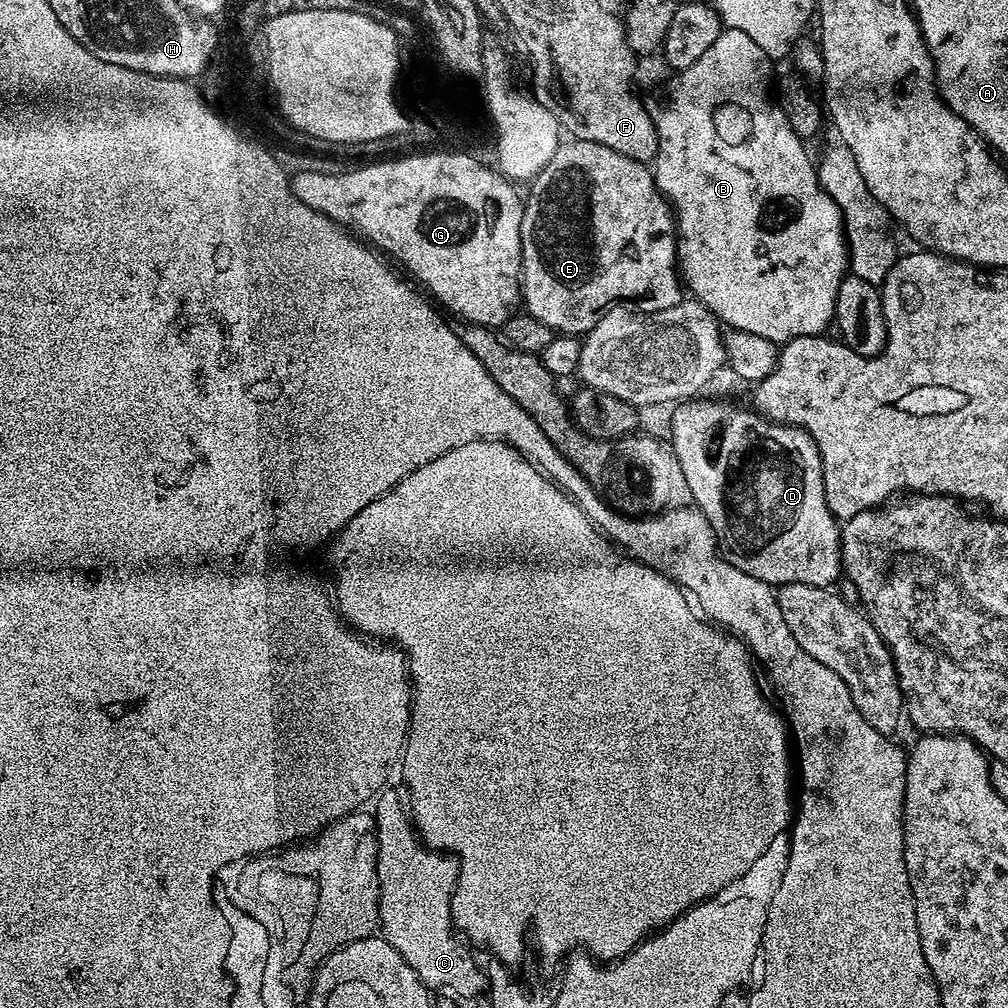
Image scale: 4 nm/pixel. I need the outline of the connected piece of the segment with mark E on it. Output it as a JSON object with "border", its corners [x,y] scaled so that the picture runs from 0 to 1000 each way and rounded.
{"border":[[[570,137],[564,139],[564,143],[563,140],[557,142],[553,151],[546,157],[546,161],[543,161],[541,167],[527,180],[528,188],[525,188],[524,194],[522,190],[520,198],[516,293],[519,305],[524,305],[521,306],[523,313],[534,315],[534,319],[546,323],[552,331],[582,331],[606,306],[618,303],[620,300],[630,304],[635,310],[665,308],[665,304],[673,304],[676,298],[680,297],[681,290],[677,285],[676,271],[673,269],[671,216],[666,202],[655,191],[648,168],[640,160],[615,153],[613,149],[607,149],[605,145],[597,145],[588,139]]]}

